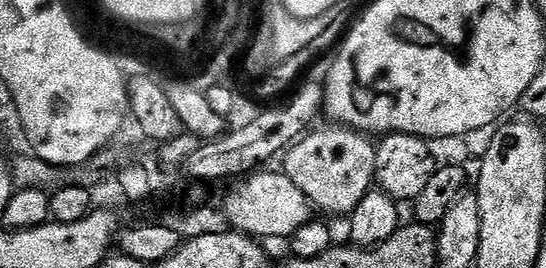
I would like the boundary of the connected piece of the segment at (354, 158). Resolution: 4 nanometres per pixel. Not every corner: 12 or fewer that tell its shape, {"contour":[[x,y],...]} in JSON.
{"contour":[[355,128],[309,131],[284,175],[347,217],[373,191],[376,144]]}

